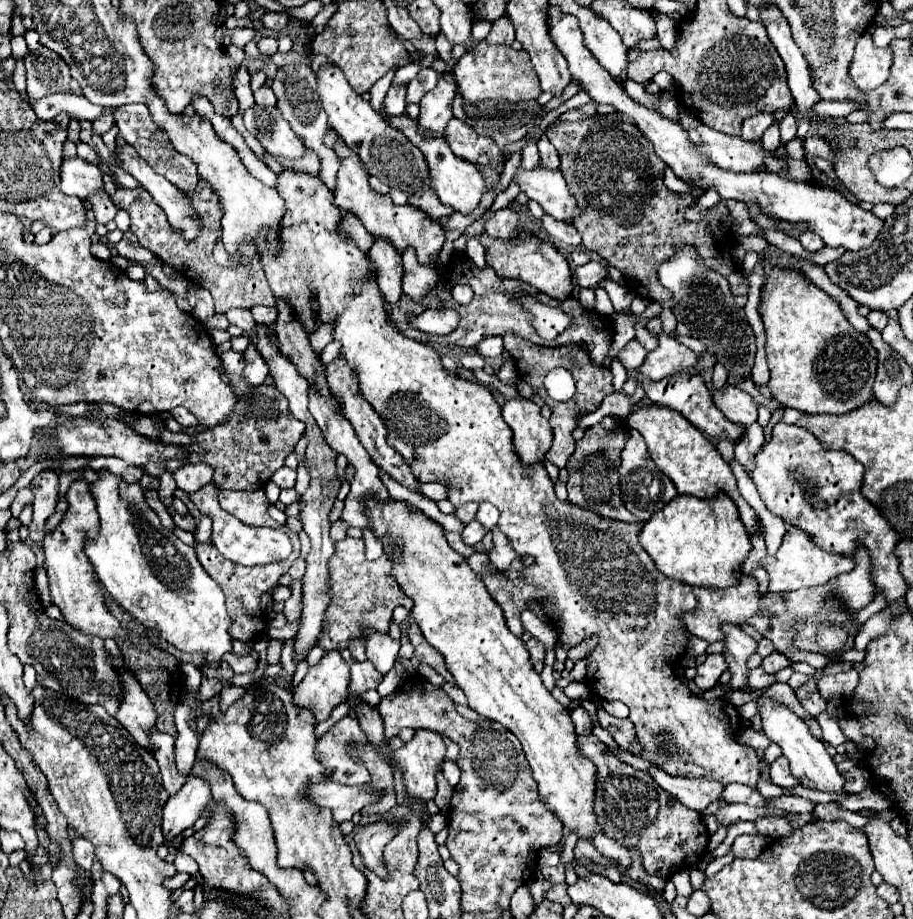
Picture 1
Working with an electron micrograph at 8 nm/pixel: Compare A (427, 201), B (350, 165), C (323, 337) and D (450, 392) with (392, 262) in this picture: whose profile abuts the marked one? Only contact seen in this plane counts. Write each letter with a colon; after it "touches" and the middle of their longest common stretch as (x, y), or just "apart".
A: apart
B: touches (390, 243)
C: apart
D: touches (379, 289)

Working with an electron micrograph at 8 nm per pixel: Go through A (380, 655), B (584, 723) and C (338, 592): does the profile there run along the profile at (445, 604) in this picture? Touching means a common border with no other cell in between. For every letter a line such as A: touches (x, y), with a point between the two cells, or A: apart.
A: apart
B: touches (572, 721)
C: touches (400, 587)

